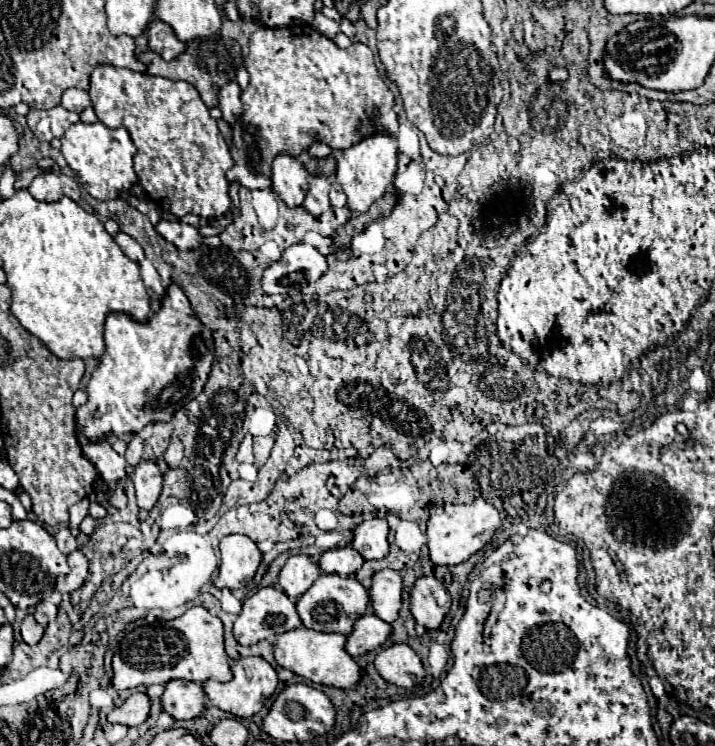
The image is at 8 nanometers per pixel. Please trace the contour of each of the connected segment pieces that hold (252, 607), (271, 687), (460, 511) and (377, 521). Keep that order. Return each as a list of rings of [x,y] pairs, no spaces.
[[[269,586],[269,588],[261,588],[259,592],[255,592],[251,598],[243,602],[243,610],[235,620],[233,634],[241,646],[251,646],[261,640],[273,640],[277,634],[295,630],[299,626],[301,626],[301,618],[295,610],[295,602],[289,600],[289,596],[281,588]]]
[[[239,658],[239,660],[233,660],[231,664],[231,670],[233,670],[233,680],[231,682],[217,682],[217,680],[207,680],[205,682],[205,694],[207,698],[211,700],[213,706],[237,716],[237,718],[251,718],[253,714],[257,714],[267,698],[273,696],[273,692],[277,690],[277,684],[279,684],[279,678],[277,678],[277,672],[275,668],[263,660],[263,658]]]
[[[475,498],[469,504],[441,504],[431,508],[431,518],[427,522],[427,546],[433,564],[453,566],[469,560],[479,552],[501,526],[499,510],[483,498]]]
[[[373,518],[353,530],[353,546],[365,560],[383,560],[389,554],[389,524],[385,518]]]

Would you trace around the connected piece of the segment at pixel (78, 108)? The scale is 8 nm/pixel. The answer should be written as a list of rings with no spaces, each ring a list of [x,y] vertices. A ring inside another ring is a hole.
[[[71,88],[71,90],[67,90],[67,92],[63,94],[61,106],[63,106],[65,110],[71,110],[71,112],[77,112],[77,114],[79,114],[79,112],[83,112],[85,108],[91,106],[91,98],[89,98],[89,94],[87,94],[85,90]]]

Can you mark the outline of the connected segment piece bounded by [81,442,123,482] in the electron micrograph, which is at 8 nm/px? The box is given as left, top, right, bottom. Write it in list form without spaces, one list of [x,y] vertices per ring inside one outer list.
[[[109,442],[88,443],[81,449],[85,457],[93,460],[102,479],[103,474],[111,474],[111,482],[117,482],[119,478],[123,478],[123,456],[119,456],[117,452],[107,450],[107,448],[111,448]]]

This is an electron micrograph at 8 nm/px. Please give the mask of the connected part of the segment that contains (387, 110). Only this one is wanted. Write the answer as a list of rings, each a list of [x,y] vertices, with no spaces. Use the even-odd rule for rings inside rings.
[[[309,24],[287,28],[261,26],[249,38],[249,56],[245,60],[245,68],[249,72],[249,86],[241,92],[245,114],[233,126],[235,166],[227,172],[229,182],[237,180],[249,190],[269,188],[271,162],[281,154],[299,156],[315,142],[325,142],[333,150],[345,150],[373,134],[389,134],[397,138],[399,122],[393,110],[395,96],[387,80],[377,70],[371,48],[361,42],[353,42],[349,48],[343,50]]]

